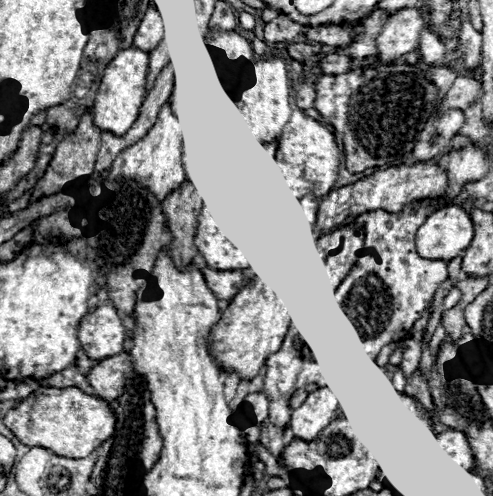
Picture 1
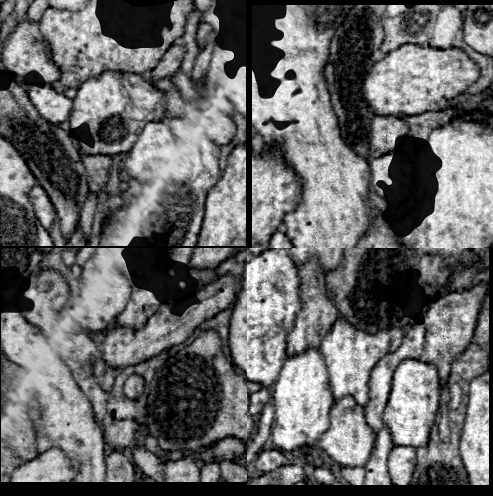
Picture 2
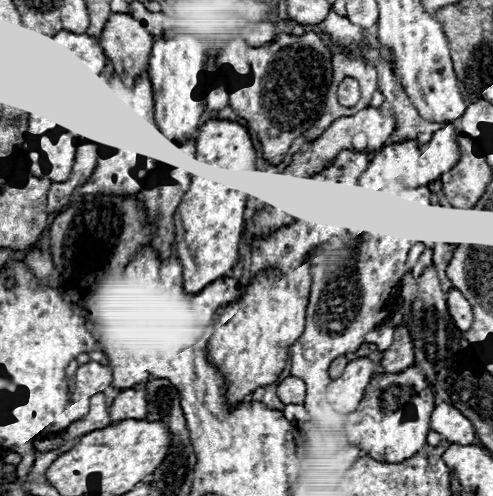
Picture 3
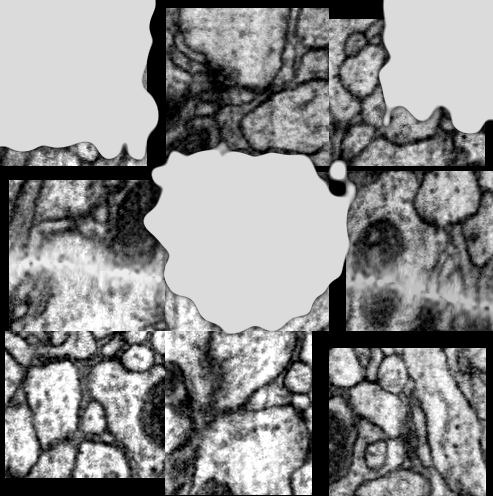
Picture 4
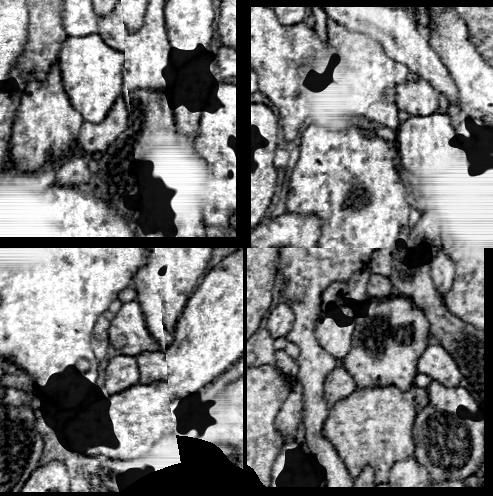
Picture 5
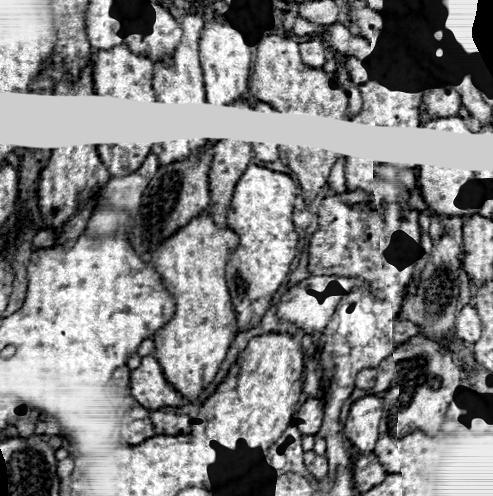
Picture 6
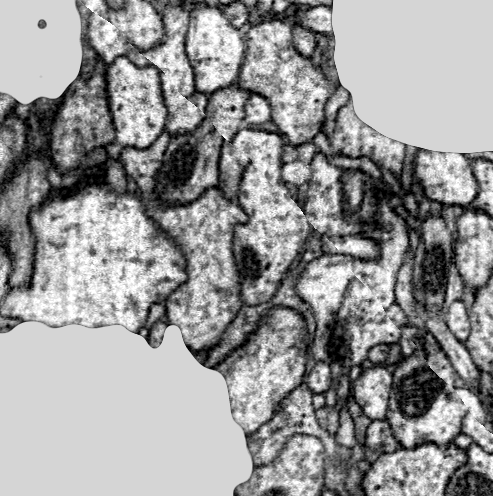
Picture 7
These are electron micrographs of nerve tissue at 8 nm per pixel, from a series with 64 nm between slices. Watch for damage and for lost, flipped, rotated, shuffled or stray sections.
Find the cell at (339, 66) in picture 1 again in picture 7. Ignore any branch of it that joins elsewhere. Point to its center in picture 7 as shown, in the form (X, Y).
(304, 41)

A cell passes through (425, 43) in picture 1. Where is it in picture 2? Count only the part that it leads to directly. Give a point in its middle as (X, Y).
(150, 463)

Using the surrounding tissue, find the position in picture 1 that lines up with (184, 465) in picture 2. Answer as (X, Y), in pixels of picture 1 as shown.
(400, 49)

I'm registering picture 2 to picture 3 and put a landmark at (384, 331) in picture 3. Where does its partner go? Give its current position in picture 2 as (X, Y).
(115, 198)

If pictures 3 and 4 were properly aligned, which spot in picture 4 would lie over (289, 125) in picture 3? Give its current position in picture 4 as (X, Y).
(164, 449)

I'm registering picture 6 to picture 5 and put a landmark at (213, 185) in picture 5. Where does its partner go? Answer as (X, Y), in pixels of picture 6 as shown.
(245, 269)

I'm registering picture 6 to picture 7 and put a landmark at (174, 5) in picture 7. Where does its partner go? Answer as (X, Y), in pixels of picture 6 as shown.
(186, 3)

